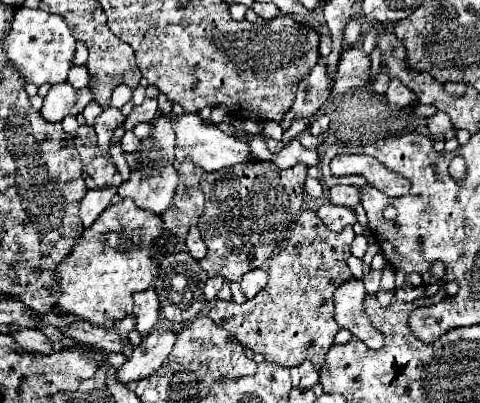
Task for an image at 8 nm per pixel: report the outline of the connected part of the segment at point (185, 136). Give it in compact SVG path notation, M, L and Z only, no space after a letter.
M183 113L179 117L173 115L169 119L171 119L173 129L177 133L177 147L175 147L177 161L191 159L197 167L201 167L207 173L213 173L213 171L219 171L223 167L231 167L231 165L237 165L237 163L255 161L255 157L251 155L251 149L245 143L241 143L235 137L223 133L217 125L215 127L205 127L197 113Z

